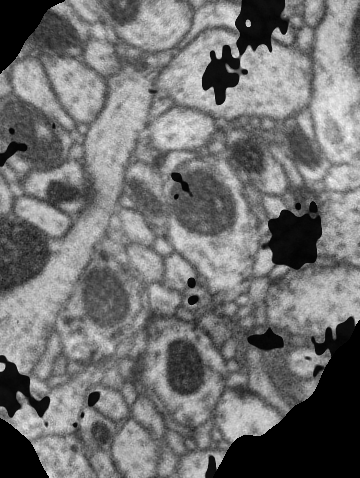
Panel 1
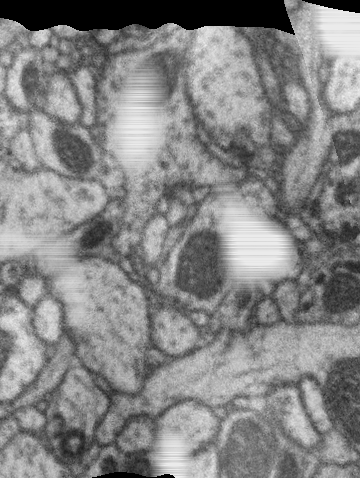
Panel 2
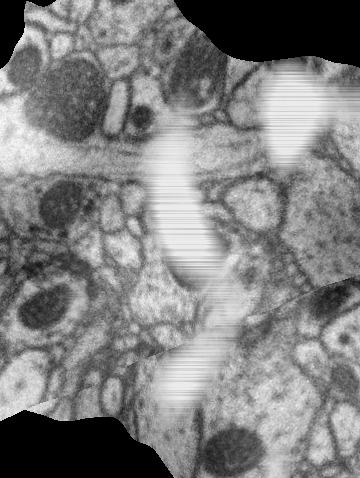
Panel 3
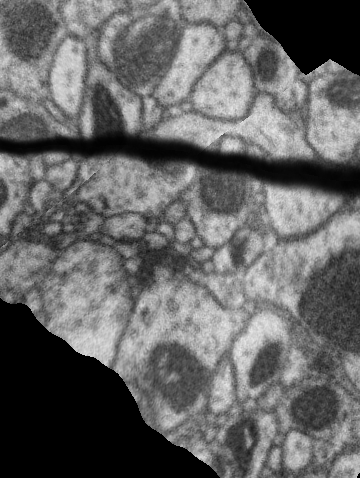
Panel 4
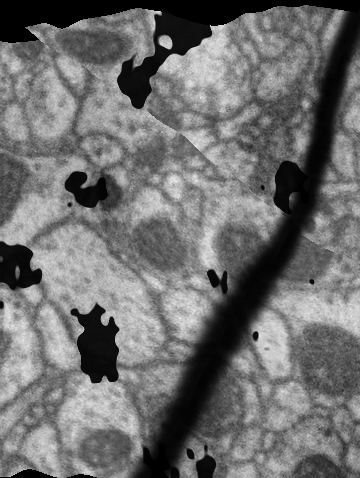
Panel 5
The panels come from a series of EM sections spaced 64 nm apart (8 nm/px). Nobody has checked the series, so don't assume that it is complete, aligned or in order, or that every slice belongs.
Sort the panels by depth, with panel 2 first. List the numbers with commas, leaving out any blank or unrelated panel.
2, 3, 1, 5, 4

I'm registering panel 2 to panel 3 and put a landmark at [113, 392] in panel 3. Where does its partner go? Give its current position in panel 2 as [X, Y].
[294, 94]

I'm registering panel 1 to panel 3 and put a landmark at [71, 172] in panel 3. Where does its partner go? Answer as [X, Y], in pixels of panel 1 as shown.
[80, 276]

